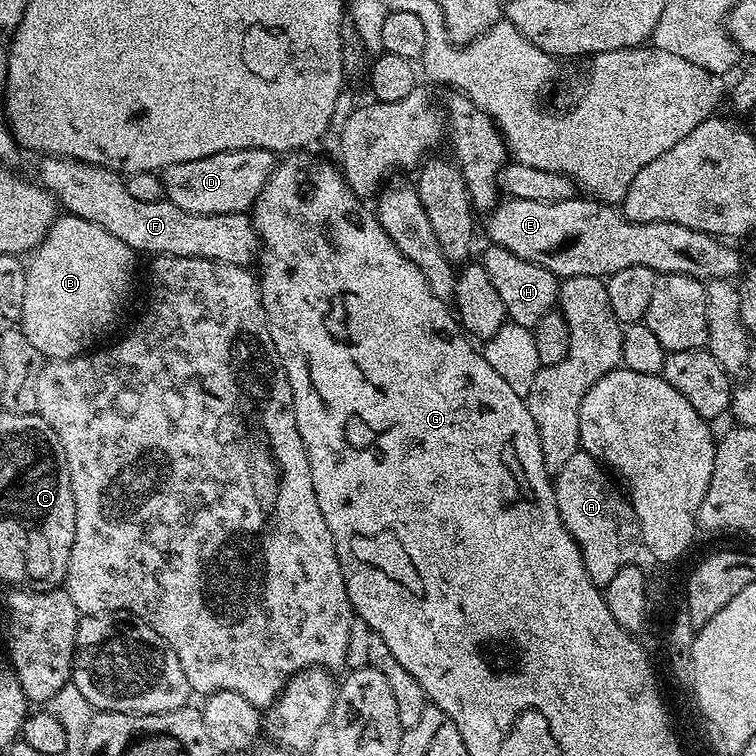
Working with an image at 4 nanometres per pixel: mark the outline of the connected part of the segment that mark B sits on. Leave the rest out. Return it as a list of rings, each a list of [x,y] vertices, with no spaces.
[[[71,214],[57,215],[56,221],[52,223],[48,233],[44,235],[44,241],[34,249],[30,259],[26,264],[28,270],[26,274],[26,303],[22,306],[18,326],[24,331],[26,338],[30,338],[34,350],[38,350],[41,357],[48,360],[69,360],[71,356],[79,356],[85,350],[91,349],[97,343],[95,340],[99,336],[106,335],[115,326],[116,319],[123,314],[124,307],[127,306],[128,299],[132,296],[132,287],[136,284],[137,253],[133,252],[130,246],[126,246],[126,242],[122,242],[122,238],[114,238],[114,234],[110,234],[110,230],[102,230],[102,226],[94,226],[94,222],[86,222],[86,218],[78,218]]]

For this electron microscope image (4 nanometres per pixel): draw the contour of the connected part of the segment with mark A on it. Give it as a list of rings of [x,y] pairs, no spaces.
[[[583,450],[570,454],[566,466],[554,476],[558,514],[579,546],[590,578],[601,586],[607,586],[622,566],[637,559],[636,547],[639,549],[642,544],[640,523],[632,501],[621,489],[620,492],[616,489],[615,483],[605,465]]]

